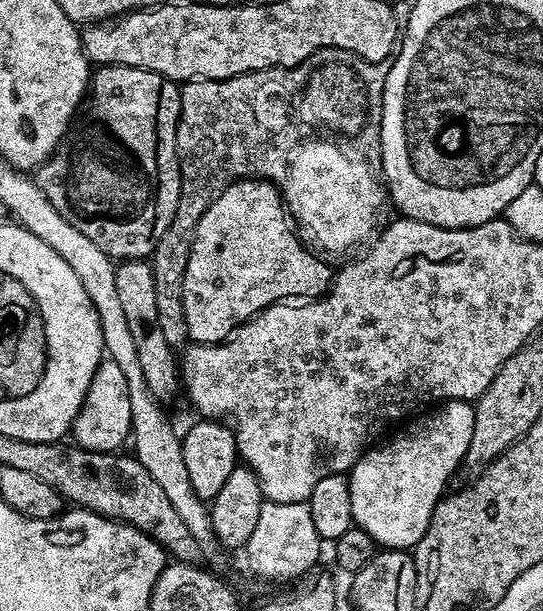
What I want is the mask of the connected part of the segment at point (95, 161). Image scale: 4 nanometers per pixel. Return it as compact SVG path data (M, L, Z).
M98 66L90 80L88 105L84 113L62 137L54 155L36 171L38 187L48 200L52 200L52 208L56 208L56 212L60 212L72 228L84 232L84 236L88 236L100 252L112 259L149 259L172 223L181 196L176 144L181 95L179 83L151 70L131 66Z

